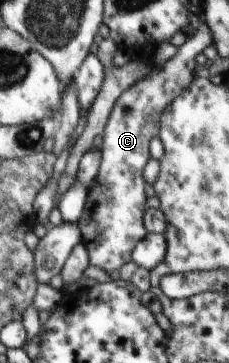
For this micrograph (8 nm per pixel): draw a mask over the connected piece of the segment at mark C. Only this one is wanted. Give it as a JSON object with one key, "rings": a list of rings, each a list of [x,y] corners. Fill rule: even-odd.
{"rings":[[[205,25],[177,47],[176,54],[167,63],[163,66],[152,65],[147,77],[126,89],[109,114],[100,148],[101,165],[89,187],[84,213],[78,222],[82,243],[89,253],[89,263],[108,274],[119,271],[123,265],[131,262],[133,249],[148,234],[143,221],[147,201],[143,169],[150,159],[150,141],[159,135],[165,107],[194,80],[196,58],[209,45],[213,45],[213,35]]]}

